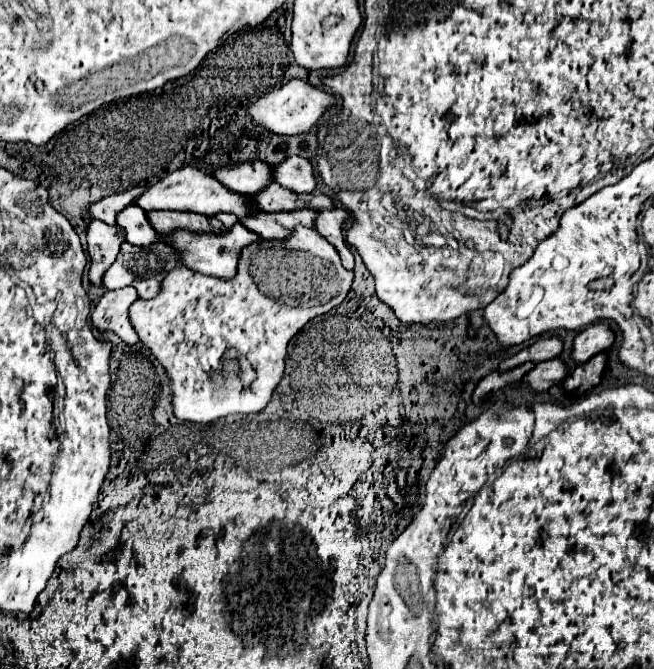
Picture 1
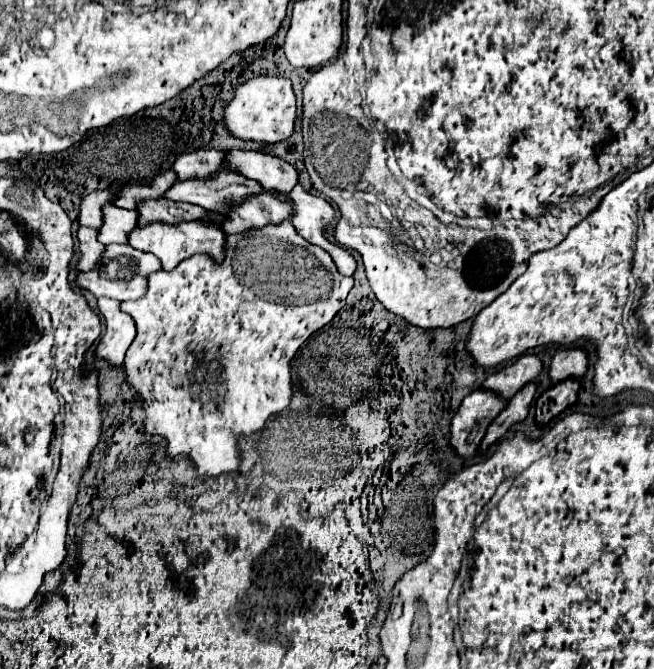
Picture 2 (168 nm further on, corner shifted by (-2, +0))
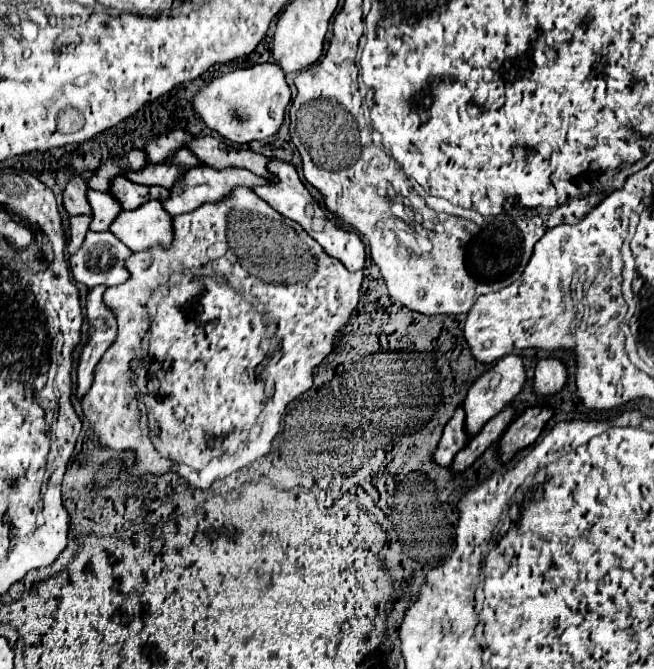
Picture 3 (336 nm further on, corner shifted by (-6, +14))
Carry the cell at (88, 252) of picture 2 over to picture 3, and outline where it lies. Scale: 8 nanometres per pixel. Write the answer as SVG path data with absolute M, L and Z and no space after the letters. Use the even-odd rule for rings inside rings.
M76 215L76 217L70 217L70 241L68 241L68 253L76 253L84 239L86 239L86 233L88 233L88 225L92 221L92 215Z

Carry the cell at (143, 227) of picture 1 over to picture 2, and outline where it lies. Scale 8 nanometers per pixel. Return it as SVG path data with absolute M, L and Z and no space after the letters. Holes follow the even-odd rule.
M108 205L102 211L102 219L104 225L98 229L100 243L128 243L128 233L136 227L136 211L126 211Z

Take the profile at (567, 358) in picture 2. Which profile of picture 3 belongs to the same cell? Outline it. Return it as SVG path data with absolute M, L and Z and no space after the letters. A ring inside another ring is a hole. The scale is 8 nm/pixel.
M546 357L538 361L534 373L534 389L538 395L548 397L552 393L558 393L566 381L568 381L568 369L562 359Z

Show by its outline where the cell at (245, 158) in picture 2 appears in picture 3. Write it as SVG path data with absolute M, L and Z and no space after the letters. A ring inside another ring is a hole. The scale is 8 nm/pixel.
M212 135L208 137L196 137L192 143L188 143L188 149L196 153L204 161L204 165L212 165L216 169L226 169L226 167L244 167L264 179L276 177L268 171L268 163L272 161L270 157L256 153L252 149L234 149L228 147L222 139L216 139Z

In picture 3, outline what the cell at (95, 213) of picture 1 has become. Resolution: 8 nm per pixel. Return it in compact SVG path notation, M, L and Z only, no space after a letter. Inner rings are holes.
M86 171L74 177L64 189L64 207L70 215L90 215L92 207L88 203L88 181L92 173Z

